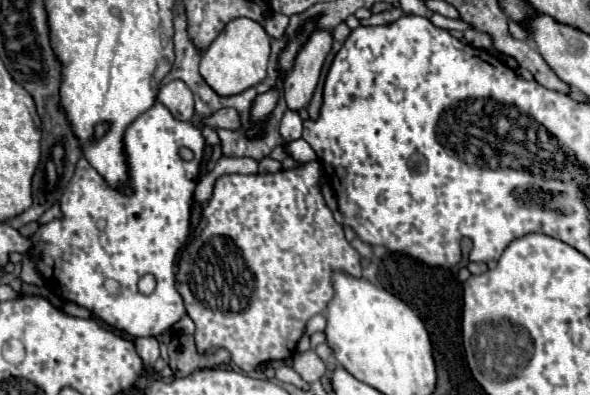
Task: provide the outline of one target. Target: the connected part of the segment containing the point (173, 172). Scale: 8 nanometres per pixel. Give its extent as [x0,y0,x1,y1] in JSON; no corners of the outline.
[31,101,205,337]

